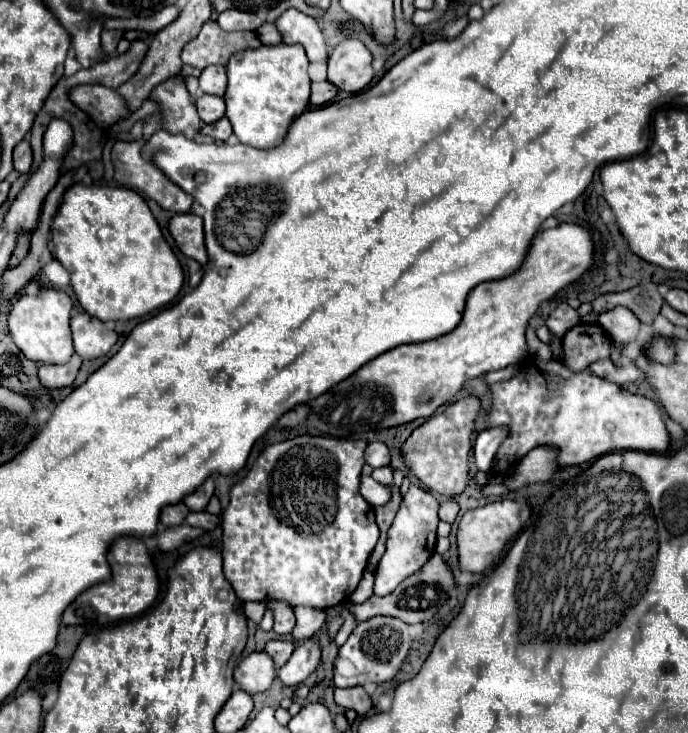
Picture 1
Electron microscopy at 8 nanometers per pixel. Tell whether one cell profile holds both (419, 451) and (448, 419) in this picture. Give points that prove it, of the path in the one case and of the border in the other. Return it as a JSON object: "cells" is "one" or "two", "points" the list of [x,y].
{"cells":"one","points":[[431,433]]}

